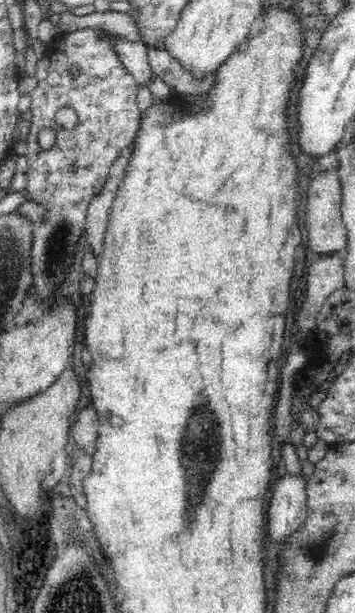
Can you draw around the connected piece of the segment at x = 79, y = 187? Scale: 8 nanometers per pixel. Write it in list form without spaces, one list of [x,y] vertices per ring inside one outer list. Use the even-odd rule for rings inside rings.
[[[95,28],[78,29],[72,33],[60,34],[51,42],[45,52],[49,59],[48,75],[40,80],[29,93],[32,97],[29,110],[32,112],[32,123],[25,145],[28,161],[26,202],[44,206],[44,217],[33,222],[32,265],[34,265],[34,285],[36,295],[42,301],[54,297],[60,281],[64,281],[68,267],[72,265],[76,243],[84,235],[86,210],[89,203],[100,193],[108,179],[110,168],[127,145],[132,145],[140,129],[140,107],[137,101],[138,87],[134,76],[124,65],[120,52],[116,49],[116,37],[110,38]],[[78,65],[78,73],[72,75],[72,67]],[[62,107],[71,107],[78,115],[76,126],[70,130],[60,129],[56,122],[56,113]],[[42,129],[52,129],[55,143],[50,149],[43,149],[38,144],[38,133]]]

